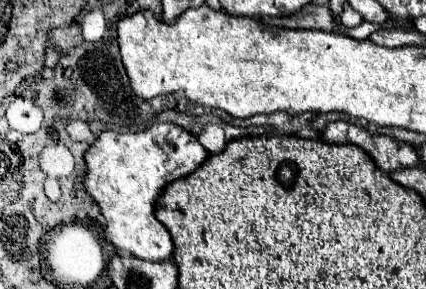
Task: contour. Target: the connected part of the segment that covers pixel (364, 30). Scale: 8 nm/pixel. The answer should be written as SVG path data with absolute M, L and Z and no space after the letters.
M362 22L360 26L356 28L346 28L346 26L338 26L338 32L344 32L344 34L350 34L350 36L356 36L356 38L368 38L372 32L374 32L374 24L370 22Z

